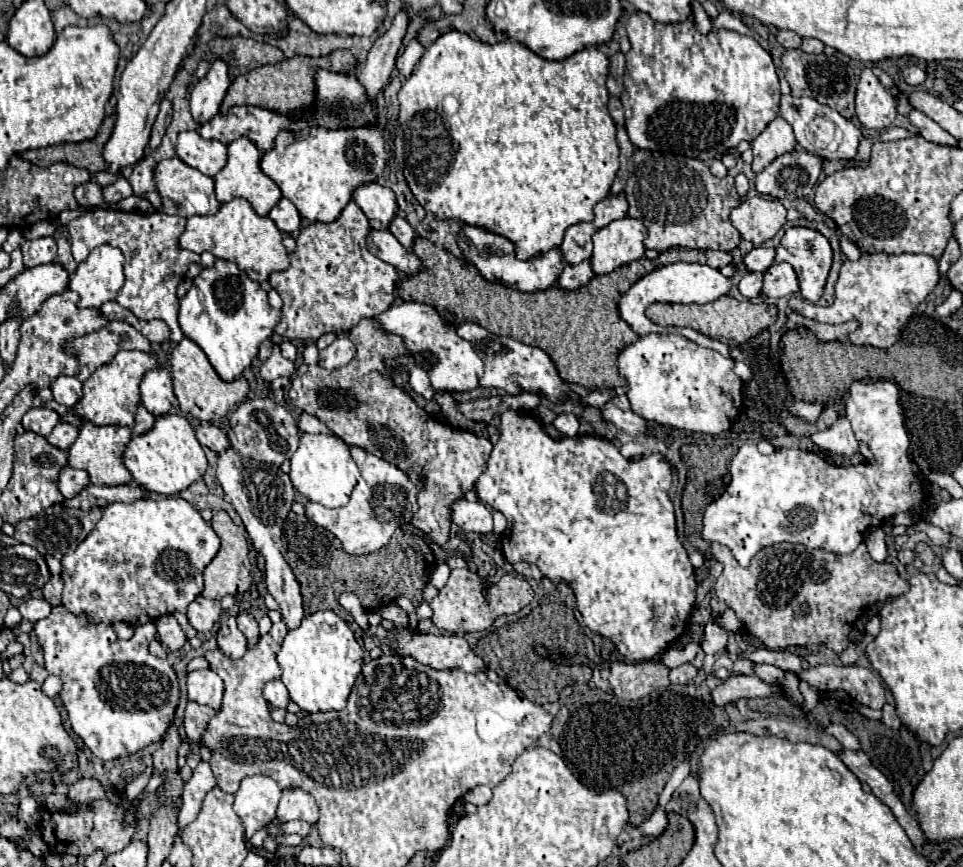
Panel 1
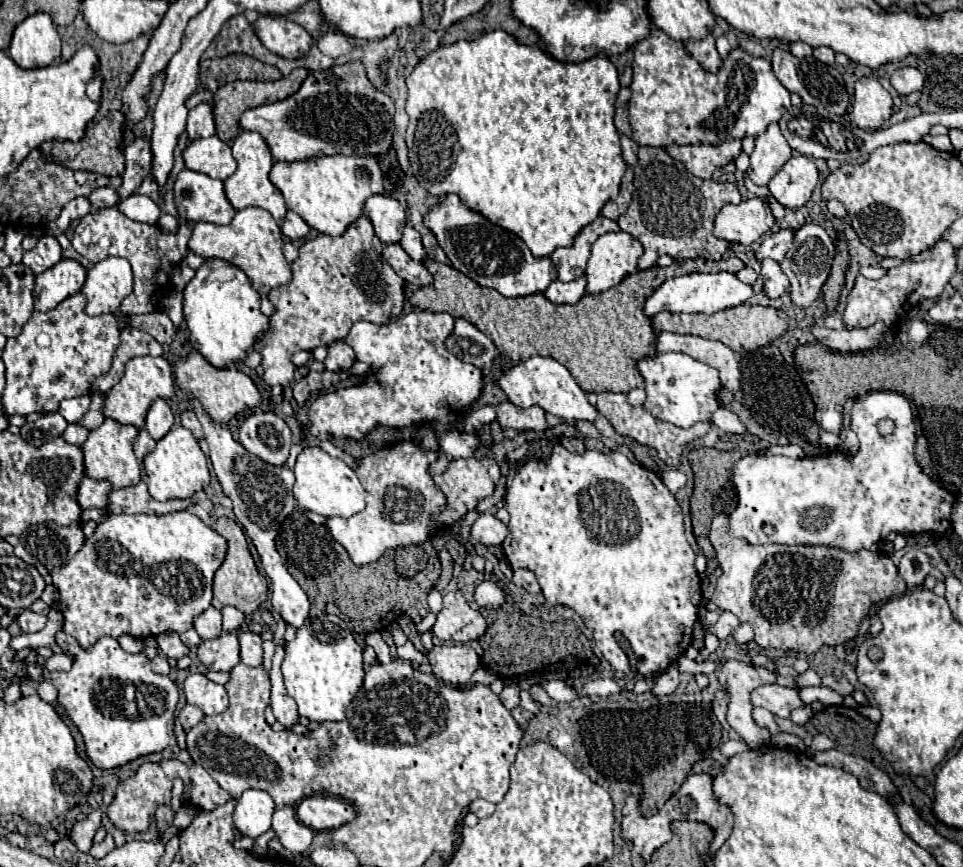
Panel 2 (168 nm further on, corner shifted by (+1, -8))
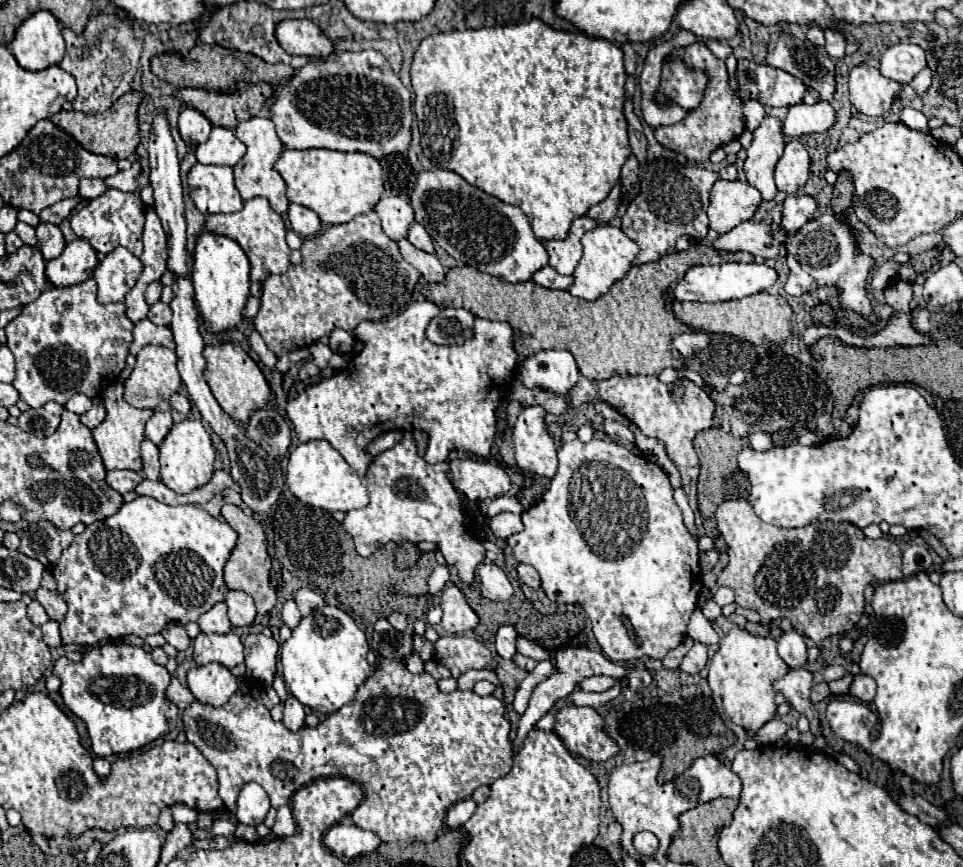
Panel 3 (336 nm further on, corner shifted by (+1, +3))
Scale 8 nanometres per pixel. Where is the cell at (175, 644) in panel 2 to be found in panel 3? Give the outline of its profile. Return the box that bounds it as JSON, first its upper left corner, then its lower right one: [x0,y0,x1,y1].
[161,621,191,651]

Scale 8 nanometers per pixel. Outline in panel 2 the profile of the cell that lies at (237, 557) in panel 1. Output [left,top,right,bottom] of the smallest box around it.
[213,518,269,614]

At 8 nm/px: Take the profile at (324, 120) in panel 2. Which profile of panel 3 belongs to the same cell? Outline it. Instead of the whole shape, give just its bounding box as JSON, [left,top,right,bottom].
[269,49,411,159]

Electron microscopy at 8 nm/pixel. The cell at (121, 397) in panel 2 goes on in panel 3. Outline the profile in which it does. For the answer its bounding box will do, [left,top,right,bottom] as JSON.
[123,345,181,409]

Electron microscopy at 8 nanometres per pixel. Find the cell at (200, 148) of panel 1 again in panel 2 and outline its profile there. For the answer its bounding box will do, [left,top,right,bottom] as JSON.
[183,136,237,180]

